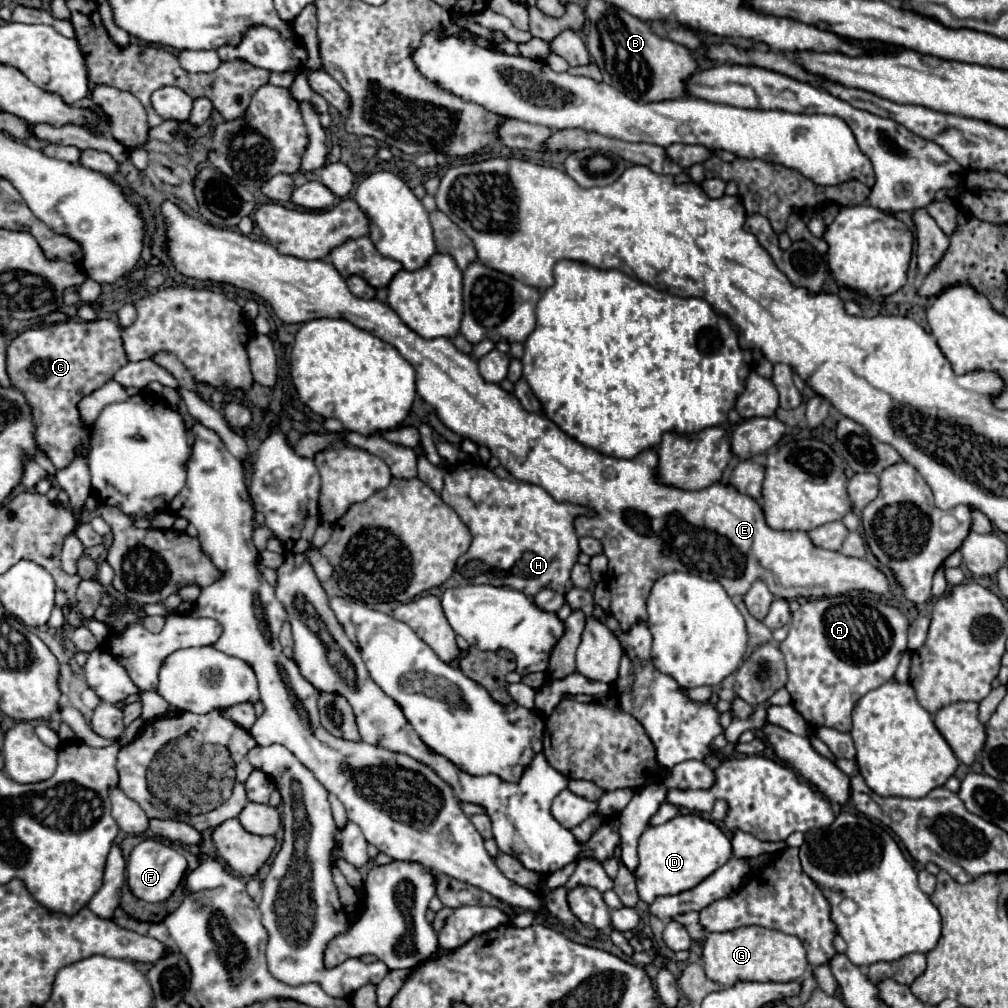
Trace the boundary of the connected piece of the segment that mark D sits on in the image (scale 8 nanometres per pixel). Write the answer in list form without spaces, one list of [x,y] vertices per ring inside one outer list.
[[[678,814],[660,826],[650,826],[640,836],[638,858],[640,866],[634,872],[638,894],[640,900],[652,904],[658,896],[672,896],[698,886],[732,858],[732,844],[714,822],[698,814]]]

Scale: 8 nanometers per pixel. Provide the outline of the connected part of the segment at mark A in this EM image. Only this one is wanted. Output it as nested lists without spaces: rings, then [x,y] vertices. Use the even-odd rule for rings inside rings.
[[[842,594],[842,596],[832,596],[832,598],[818,598],[818,600],[808,600],[804,602],[794,614],[792,614],[792,624],[790,624],[790,632],[786,636],[786,640],[780,644],[780,650],[784,654],[786,660],[786,668],[788,668],[788,682],[786,682],[786,690],[792,696],[792,706],[804,716],[804,720],[814,726],[814,728],[836,728],[840,732],[848,732],[852,728],[852,708],[856,706],[856,702],[860,700],[860,696],[864,696],[866,692],[878,688],[880,684],[884,684],[884,680],[892,680],[894,672],[896,672],[896,664],[900,662],[900,656],[906,652],[906,634],[908,634],[908,620],[900,614],[898,608],[892,608],[872,596],[864,596],[864,594]]]

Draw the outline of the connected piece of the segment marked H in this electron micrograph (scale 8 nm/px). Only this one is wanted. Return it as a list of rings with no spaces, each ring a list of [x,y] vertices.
[[[464,464],[446,470],[440,498],[456,510],[472,534],[472,546],[458,558],[454,570],[454,580],[460,586],[508,586],[526,596],[534,596],[542,588],[558,594],[566,594],[572,588],[570,572],[578,562],[578,536],[572,522],[576,516],[588,514],[586,508],[560,504],[540,486],[520,480],[500,480],[484,466]]]

